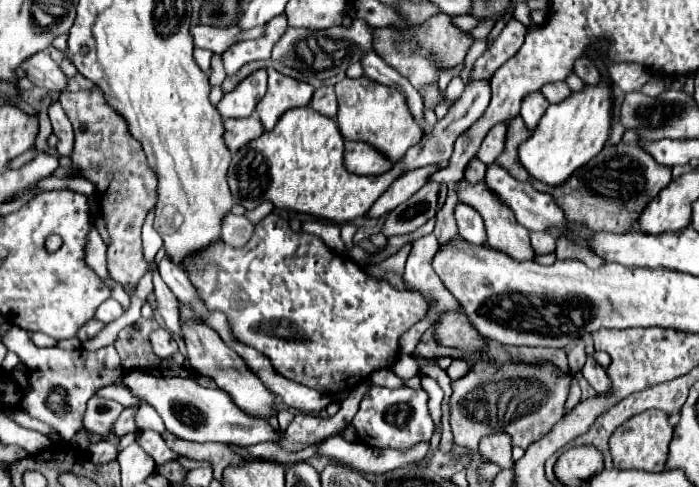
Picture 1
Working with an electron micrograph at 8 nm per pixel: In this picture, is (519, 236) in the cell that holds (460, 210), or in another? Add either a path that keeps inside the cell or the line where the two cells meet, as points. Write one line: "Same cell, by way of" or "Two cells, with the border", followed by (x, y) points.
Two cells, with the border (460, 202), (470, 205), (471, 207), (473, 207), (473, 209), (476, 209), (483, 216), (483, 221), (485, 224), (485, 229), (488, 237), (487, 245)

